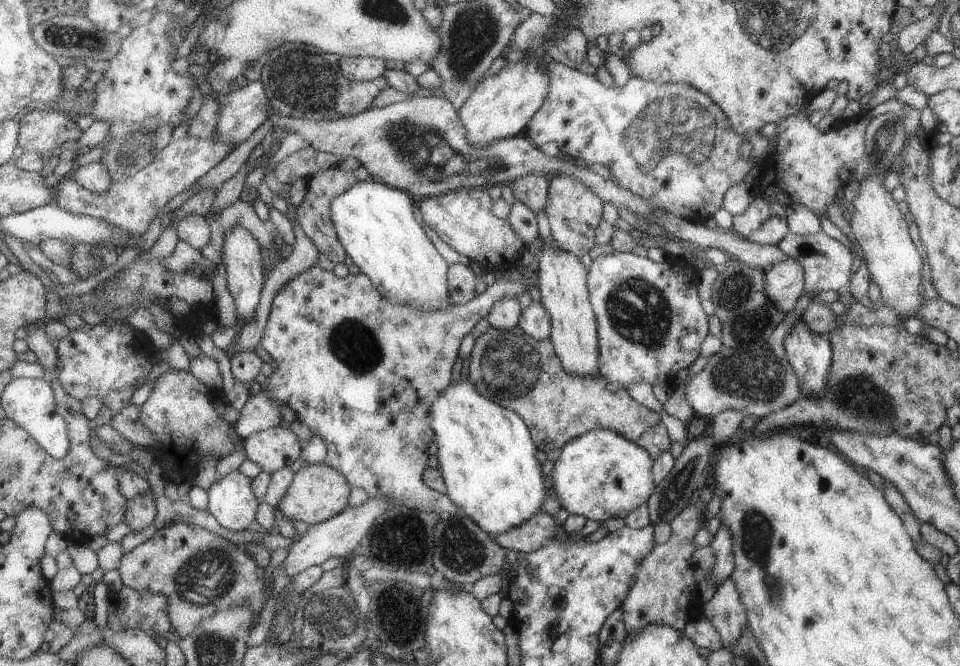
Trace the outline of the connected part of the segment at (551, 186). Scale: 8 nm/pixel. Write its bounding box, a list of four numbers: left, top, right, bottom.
[544,175,601,258]

